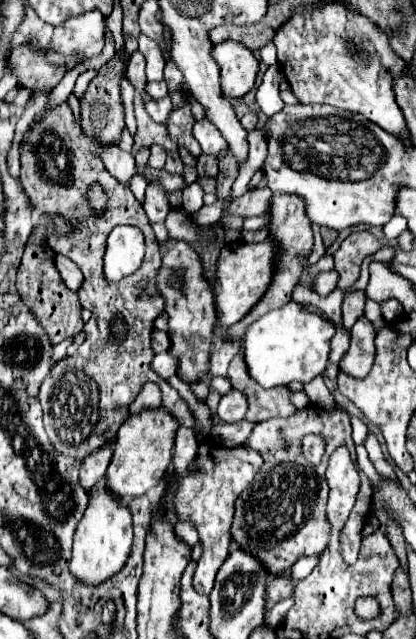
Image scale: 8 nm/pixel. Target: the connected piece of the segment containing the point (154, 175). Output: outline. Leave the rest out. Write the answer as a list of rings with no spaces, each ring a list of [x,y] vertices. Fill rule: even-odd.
[[[148,164],[145,167],[145,178],[147,181],[157,180],[157,182],[163,186],[163,189],[169,193],[178,189],[183,189],[185,186],[182,175],[170,174],[165,169],[154,169]]]

